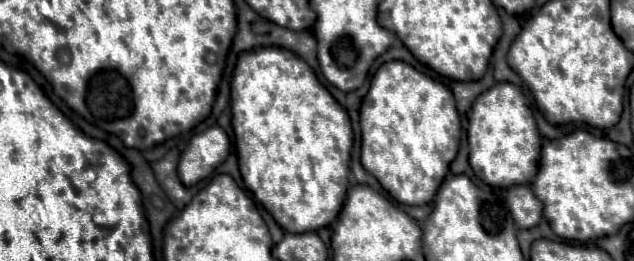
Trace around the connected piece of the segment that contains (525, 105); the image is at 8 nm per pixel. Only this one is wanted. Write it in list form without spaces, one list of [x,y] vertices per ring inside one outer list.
[[[497,82],[481,92],[469,110],[469,164],[477,178],[483,182],[509,188],[511,184],[531,184],[539,168],[541,134],[537,130],[531,106],[519,86]]]

